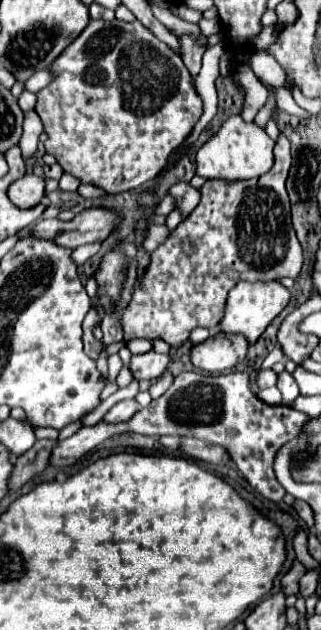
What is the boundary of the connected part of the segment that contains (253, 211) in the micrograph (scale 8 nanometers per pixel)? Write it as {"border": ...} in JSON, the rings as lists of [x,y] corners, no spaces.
{"border":[[[279,134],[277,142],[275,142],[275,148],[273,148],[273,156],[275,156],[275,164],[271,166],[271,170],[267,174],[263,174],[261,178],[249,178],[245,182],[213,182],[213,180],[207,180],[201,188],[201,202],[199,206],[171,232],[171,236],[151,254],[151,264],[141,280],[139,286],[135,286],[135,292],[133,292],[133,298],[131,302],[127,304],[127,308],[123,310],[123,330],[125,330],[125,340],[131,340],[131,338],[147,338],[147,340],[155,340],[155,338],[161,338],[165,340],[169,346],[181,346],[193,328],[217,328],[223,314],[225,314],[225,298],[227,298],[227,292],[241,280],[247,280],[247,282],[259,282],[259,280],[281,280],[285,276],[289,278],[297,278],[299,272],[301,272],[301,266],[303,266],[303,254],[301,254],[301,244],[295,236],[295,230],[291,226],[291,212],[289,212],[289,198],[287,198],[287,190],[285,190],[285,180],[287,180],[287,172],[291,168],[291,152],[289,152],[289,140],[285,138],[285,134]]]}

